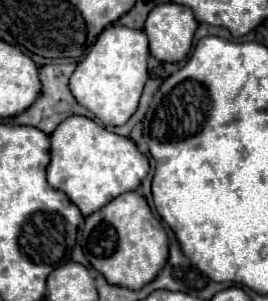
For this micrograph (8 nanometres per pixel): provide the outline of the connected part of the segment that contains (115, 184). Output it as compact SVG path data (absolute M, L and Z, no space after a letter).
M86 116L66 118L52 134L52 160L48 166L48 184L62 190L84 216L106 206L124 192L132 192L146 178L148 158L136 148L130 138L118 136Z

